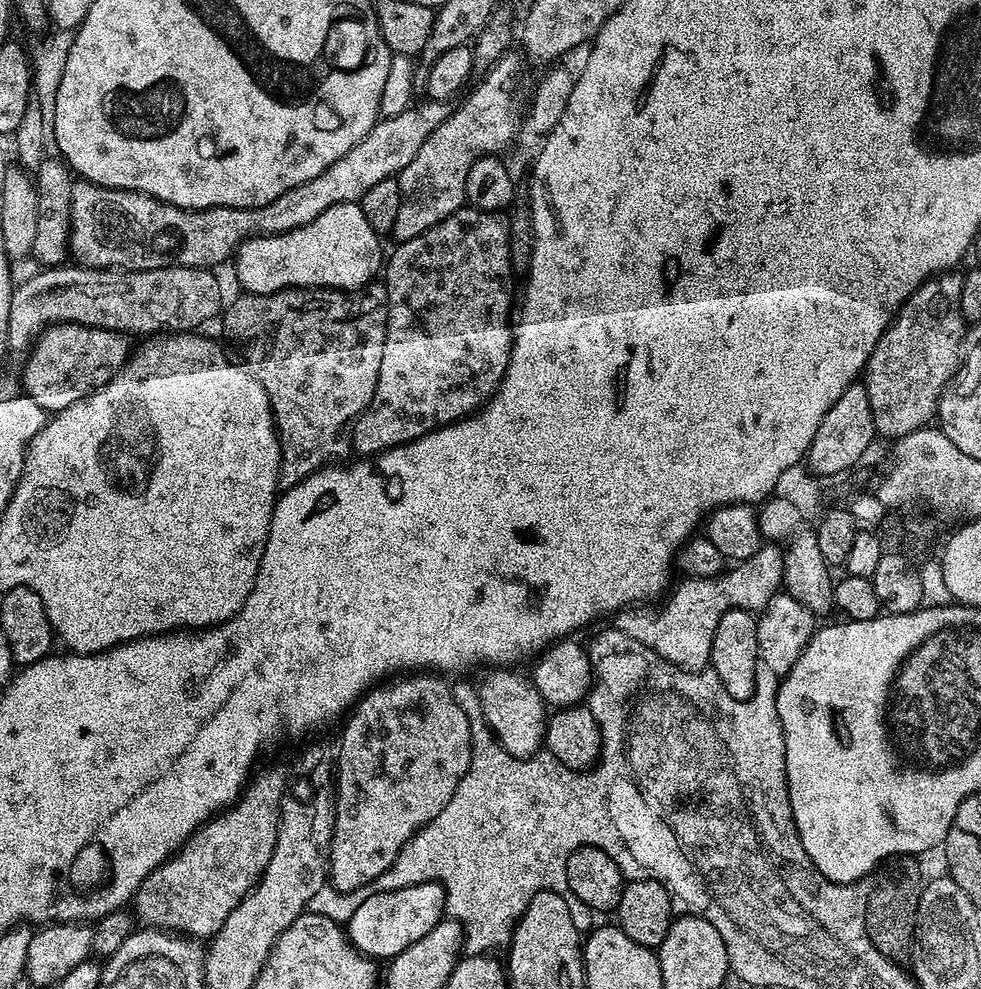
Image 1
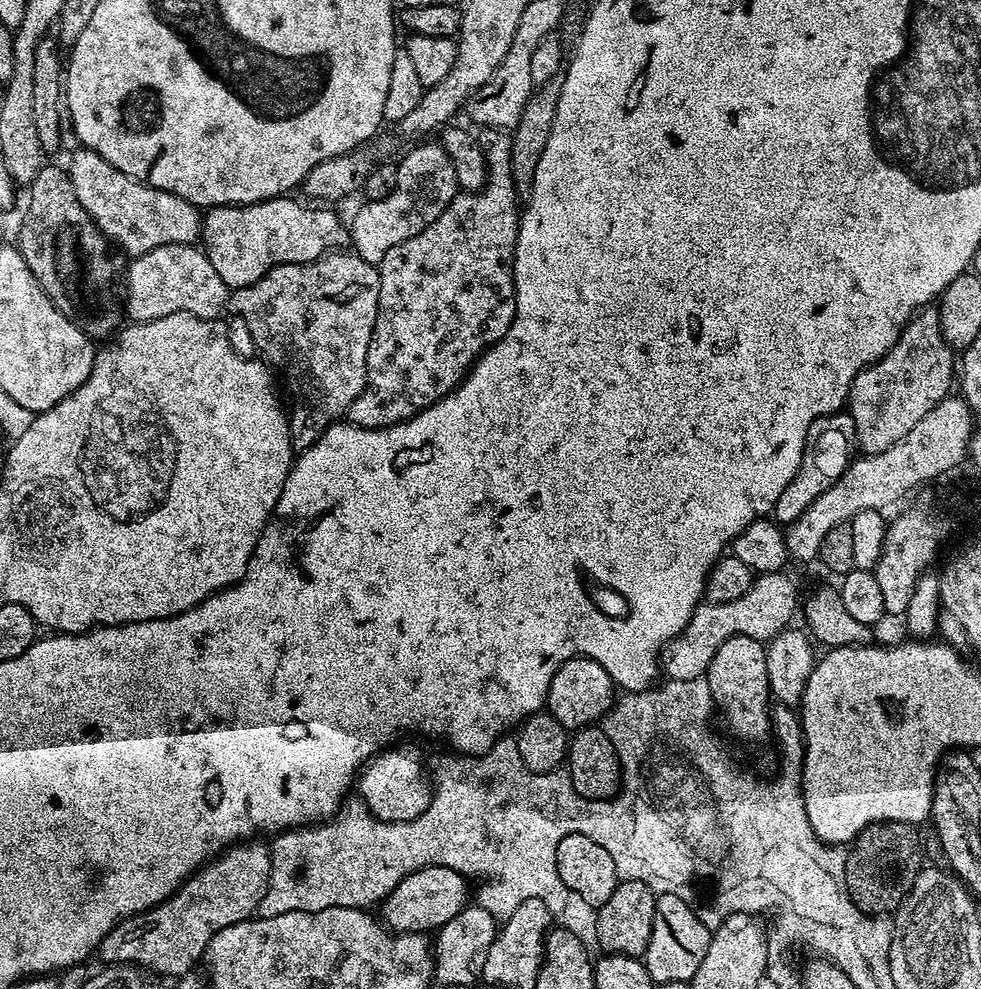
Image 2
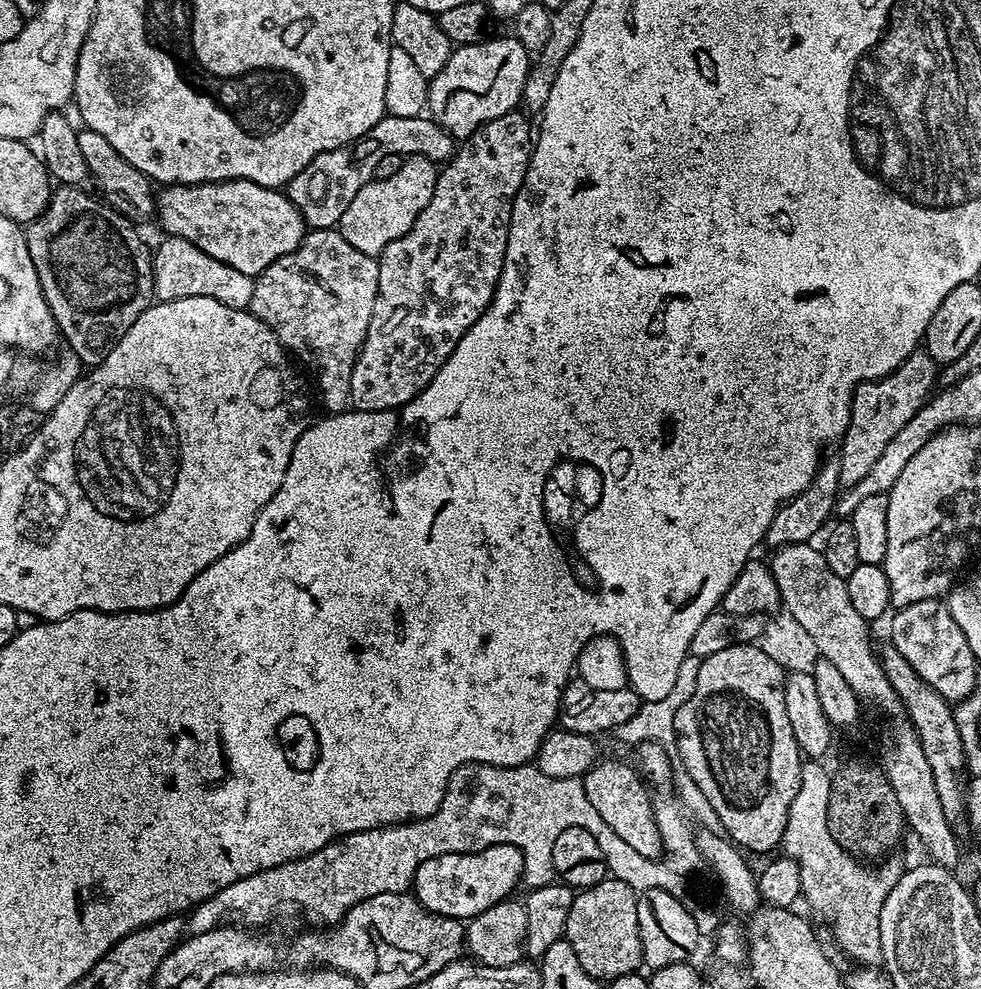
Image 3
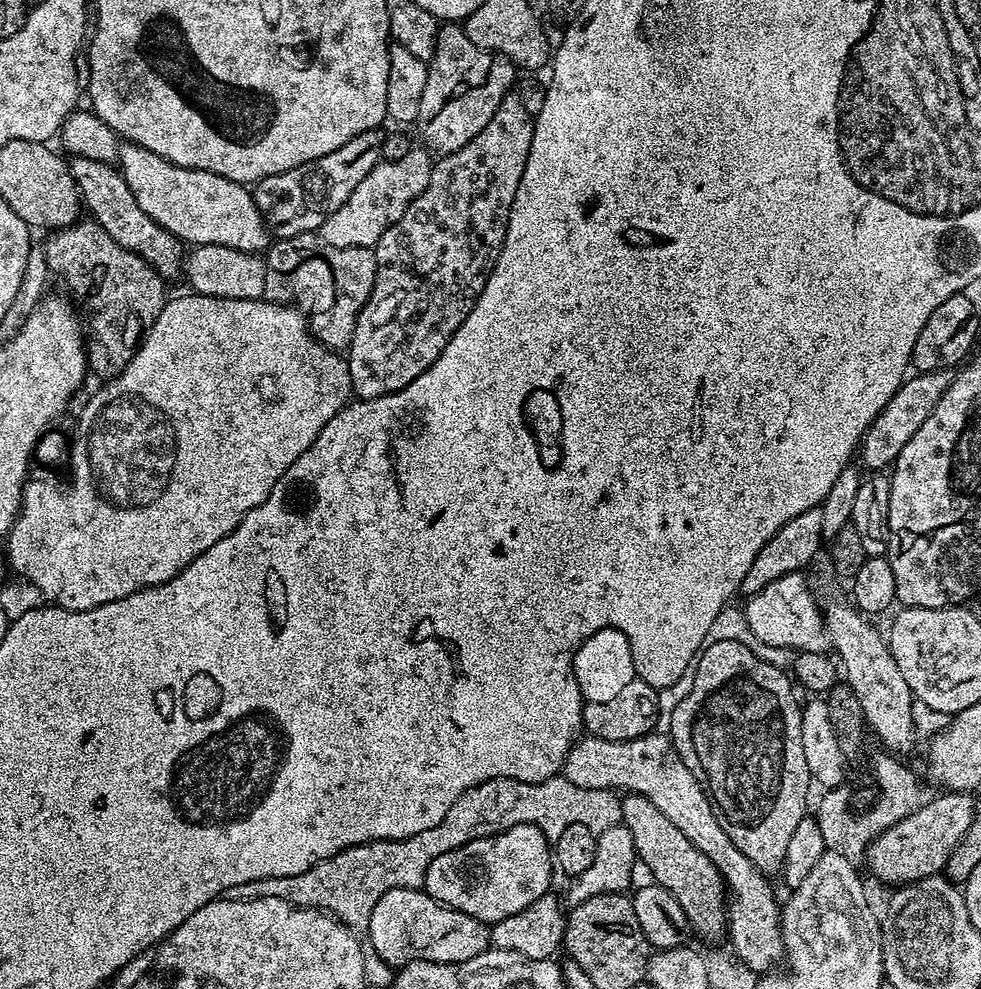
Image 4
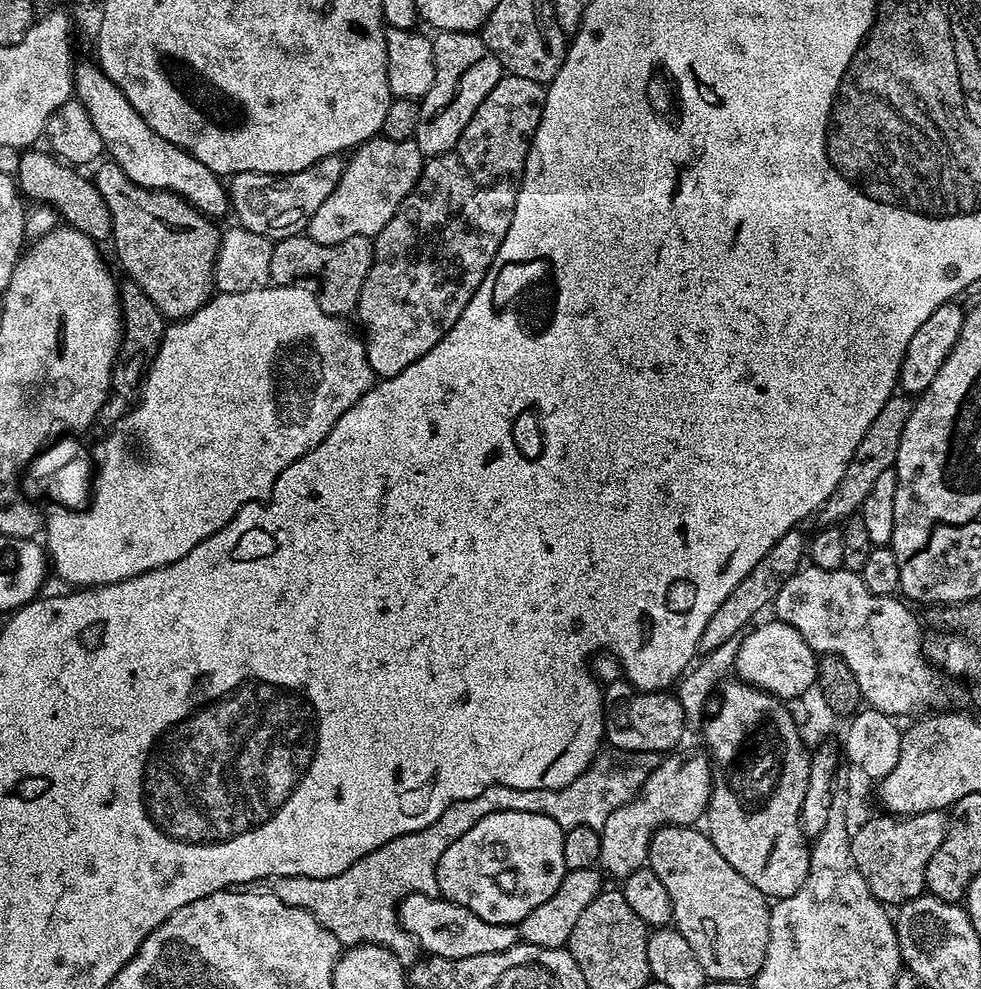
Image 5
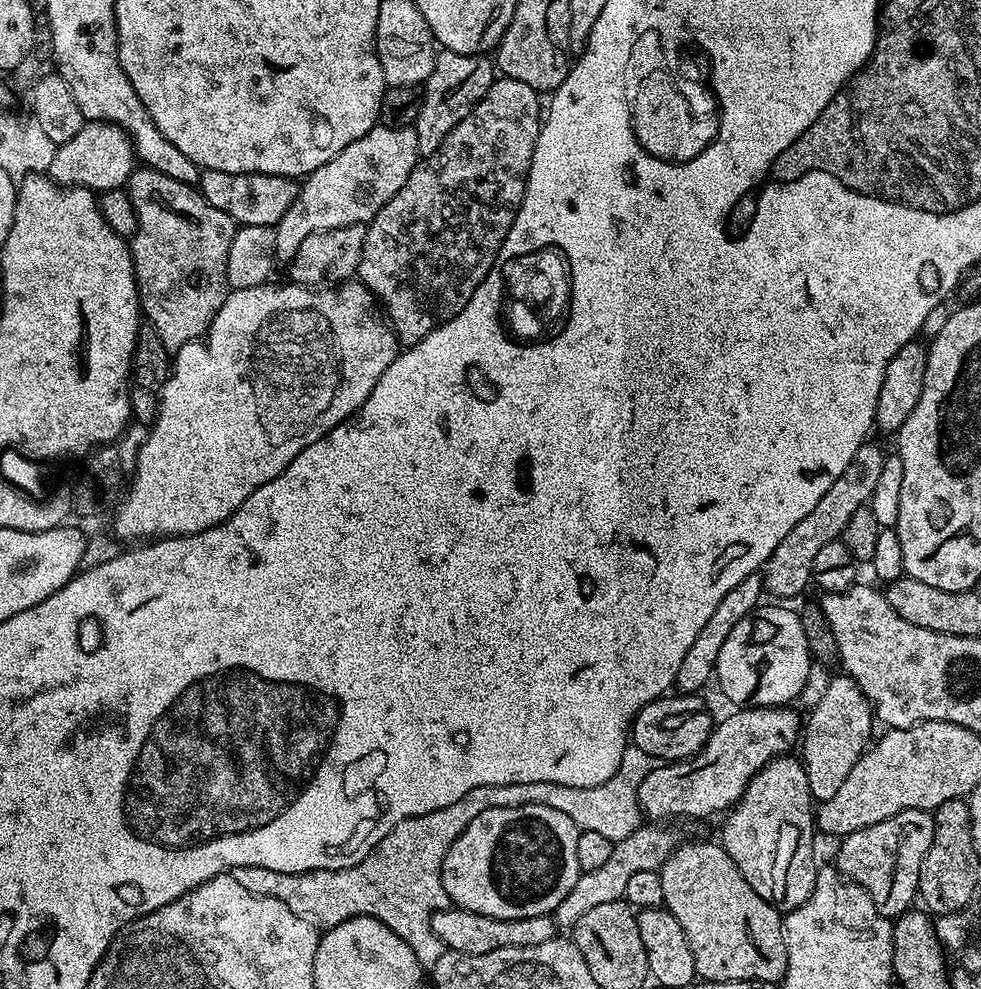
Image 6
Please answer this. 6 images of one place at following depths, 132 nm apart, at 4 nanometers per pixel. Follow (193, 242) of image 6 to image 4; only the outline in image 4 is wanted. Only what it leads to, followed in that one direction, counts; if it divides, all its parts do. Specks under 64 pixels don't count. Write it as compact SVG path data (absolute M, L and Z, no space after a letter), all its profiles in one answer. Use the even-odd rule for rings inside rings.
M73 156L68 160L68 169L76 189L80 191L87 215L99 223L118 245L141 256L165 281L172 282L175 276L181 275L186 259L185 245L177 236L170 234L170 230L158 226L158 222L154 222L154 218L134 202L134 194L130 194L119 167L94 158Z

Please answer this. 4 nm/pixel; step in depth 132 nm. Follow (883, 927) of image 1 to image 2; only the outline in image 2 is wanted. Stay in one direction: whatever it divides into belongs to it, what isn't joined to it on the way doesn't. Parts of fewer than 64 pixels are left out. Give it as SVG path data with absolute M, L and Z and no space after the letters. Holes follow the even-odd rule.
M872 824L862 830L852 841L847 849L848 861L846 864L846 886L849 896L854 902L859 902L864 908L876 911L879 909L884 914L895 913L900 903L908 897L908 891L914 886L918 874L925 867L924 844L915 827L910 824Z

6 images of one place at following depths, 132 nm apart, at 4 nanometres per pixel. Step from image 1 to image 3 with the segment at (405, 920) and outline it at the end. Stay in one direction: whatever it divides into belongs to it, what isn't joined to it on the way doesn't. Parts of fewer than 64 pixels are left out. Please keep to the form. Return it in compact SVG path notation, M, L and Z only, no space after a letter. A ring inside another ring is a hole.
M495 844L480 852L442 854L422 862L412 879L412 888L416 899L428 912L467 922L482 914L482 910L490 910L490 906L509 899L523 874L524 855L509 844Z

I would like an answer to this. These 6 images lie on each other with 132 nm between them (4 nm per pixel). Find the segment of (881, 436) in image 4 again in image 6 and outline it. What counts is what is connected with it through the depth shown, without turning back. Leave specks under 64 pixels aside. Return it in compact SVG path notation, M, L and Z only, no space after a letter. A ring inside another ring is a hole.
M866 442L858 446L858 454L850 458L850 466L846 466L842 478L838 478L838 482L834 482L834 486L830 486L830 490L822 494L818 506L814 506L814 510L810 510L810 514L806 514L806 518L802 518L802 522L798 522L798 526L794 526L794 530L790 530L790 534L782 538L782 542L778 542L772 557L763 564L762 575L769 597L781 596L784 599L781 601L788 602L791 596L806 591L808 584L813 583L814 558L821 552L822 546L826 546L826 542L841 539L846 530L846 522L850 522L856 511L871 501L874 486L882 475L886 455L885 449L872 443Z

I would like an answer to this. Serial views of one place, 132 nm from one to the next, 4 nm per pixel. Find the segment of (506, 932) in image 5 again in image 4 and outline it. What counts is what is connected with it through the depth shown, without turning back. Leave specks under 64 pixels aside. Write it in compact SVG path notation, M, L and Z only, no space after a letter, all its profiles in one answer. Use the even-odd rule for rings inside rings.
M392 888L367 913L368 940L388 964L403 966L412 960L435 964L466 962L478 954L478 922L470 914L448 908L419 888Z

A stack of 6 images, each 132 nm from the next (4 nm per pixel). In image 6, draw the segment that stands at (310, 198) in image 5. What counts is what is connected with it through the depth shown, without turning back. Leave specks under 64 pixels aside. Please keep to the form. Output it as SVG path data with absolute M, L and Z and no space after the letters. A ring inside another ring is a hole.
M203 169L198 181L200 193L210 202L210 206L218 206L222 214L230 214L237 225L273 227L282 214L290 208L294 198L300 193L300 184L295 179L274 174L230 174L226 170Z

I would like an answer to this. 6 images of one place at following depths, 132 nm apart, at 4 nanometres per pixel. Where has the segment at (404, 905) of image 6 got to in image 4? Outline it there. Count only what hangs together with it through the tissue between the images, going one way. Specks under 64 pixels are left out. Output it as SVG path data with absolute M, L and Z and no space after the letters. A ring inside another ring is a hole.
M494 778L493 780L487 780L479 784L477 788L471 788L466 790L458 798L458 802L454 802L454 806L450 806L450 810L446 810L446 818L442 818L442 822L438 822L438 826L430 826L430 830L422 830L422 834L414 834L410 838L405 840L376 840L372 844L359 844L353 848L343 848L338 854L334 854L330 858L326 858L322 862L318 862L310 870L306 870L302 874L294 874L293 876L283 876L282 878L266 878L265 880L254 880L250 885L251 895L253 897L258 896L273 896L274 898L282 898L283 900L289 900L292 904L296 904L299 908L315 908L317 910L323 910L331 914L335 919L341 922L353 922L365 915L369 910L373 908L378 902L378 898L382 898L382 894L386 894L392 888L419 888L424 887L424 875L426 870L430 866L430 862L434 862L434 858L438 858L438 854L446 854L450 850L454 850L458 846L462 846L466 842L474 842L478 838L483 836L496 836L499 832L505 832L510 830L510 826L518 826L519 824L536 825L544 831L545 836L549 841L555 842L558 838L558 834L562 834L566 830L567 826L572 825L585 825L588 830L599 834L602 830L608 830L612 826L618 824L621 821L621 797L611 789L603 788L602 790L591 790L582 786L576 786L574 782L565 780L563 778L553 778L551 780L544 780L541 784L531 784L530 782L518 782L514 778Z

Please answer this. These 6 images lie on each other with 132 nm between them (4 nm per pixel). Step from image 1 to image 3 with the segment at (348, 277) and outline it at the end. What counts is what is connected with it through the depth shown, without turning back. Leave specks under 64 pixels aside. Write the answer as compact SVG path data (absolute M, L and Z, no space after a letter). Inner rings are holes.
M222 180L214 184L169 184L159 189L155 197L155 215L168 236L177 236L242 270L242 274L257 277L278 258L296 251L304 241L306 225L302 214L283 191L258 186L249 180Z

